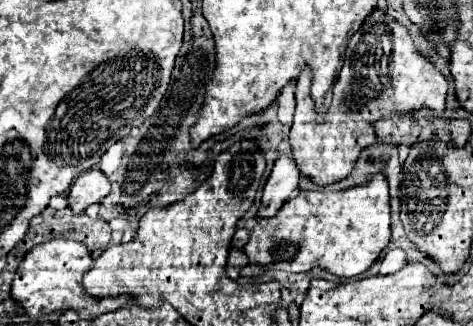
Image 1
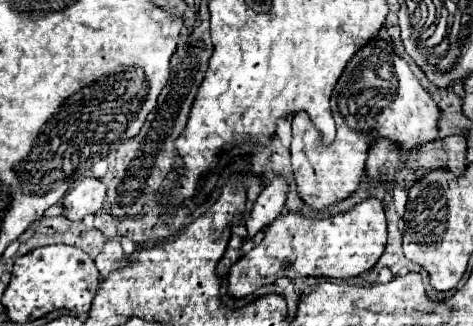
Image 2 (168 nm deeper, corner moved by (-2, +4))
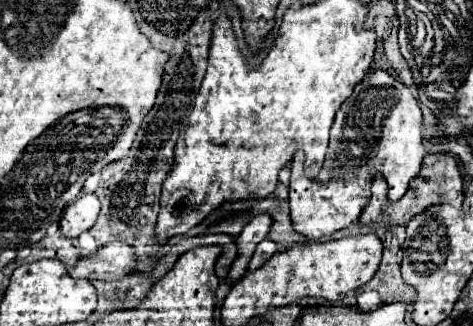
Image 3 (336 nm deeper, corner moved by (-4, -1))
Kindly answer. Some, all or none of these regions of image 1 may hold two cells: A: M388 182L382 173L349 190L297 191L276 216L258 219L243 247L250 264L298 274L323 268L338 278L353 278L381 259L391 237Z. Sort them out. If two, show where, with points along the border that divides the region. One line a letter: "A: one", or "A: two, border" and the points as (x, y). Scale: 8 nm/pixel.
A: one

